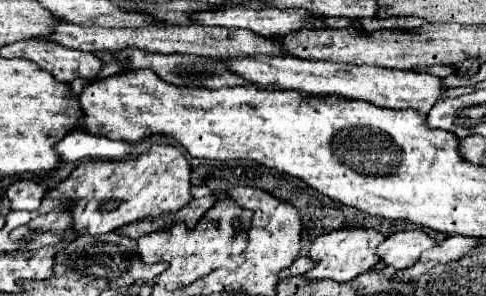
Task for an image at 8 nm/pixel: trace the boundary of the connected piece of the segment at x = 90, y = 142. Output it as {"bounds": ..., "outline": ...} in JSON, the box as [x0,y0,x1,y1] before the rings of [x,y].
{"bounds":[57,129,131,163],"outline":[[[75,129],[57,143],[57,153],[63,163],[75,163],[85,159],[123,159],[131,153],[131,143],[93,137],[85,131]]]}

